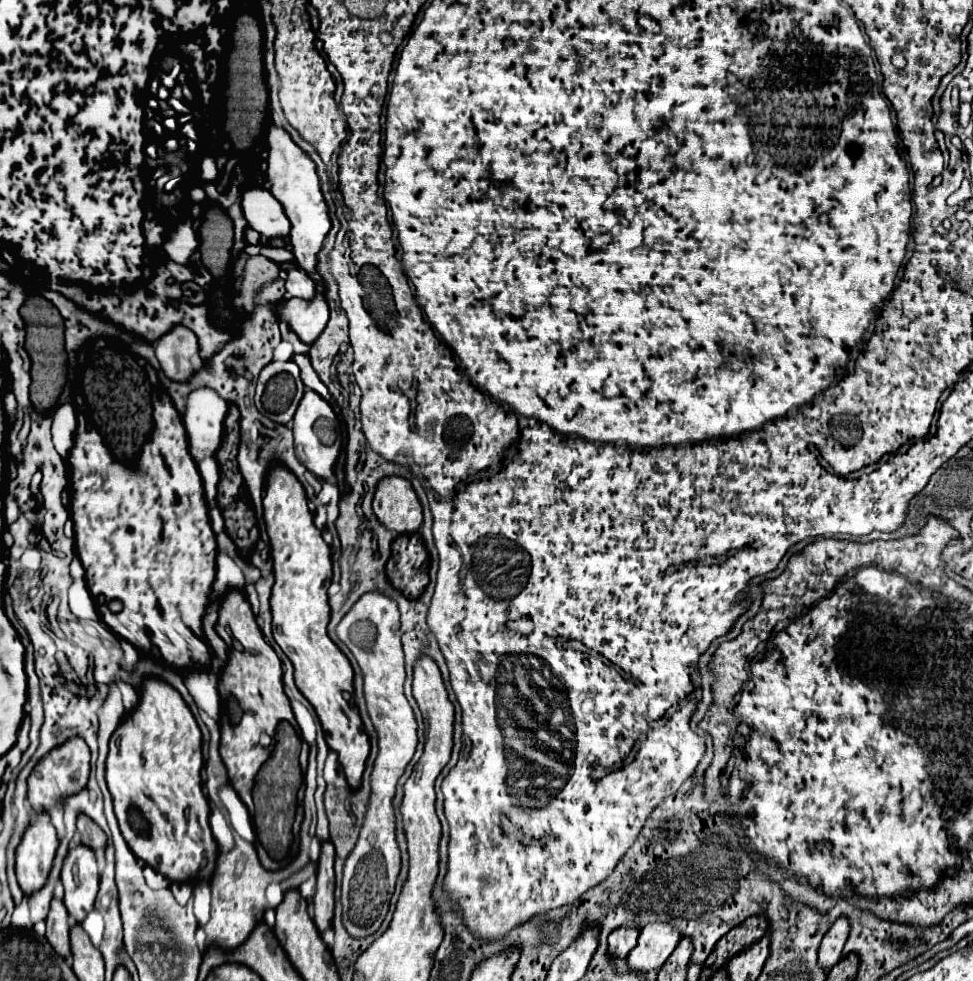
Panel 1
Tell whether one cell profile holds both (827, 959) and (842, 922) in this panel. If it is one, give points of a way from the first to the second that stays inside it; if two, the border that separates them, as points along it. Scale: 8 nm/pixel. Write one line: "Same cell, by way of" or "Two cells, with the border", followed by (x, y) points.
Same cell, by way of (827, 945), (838, 941)

